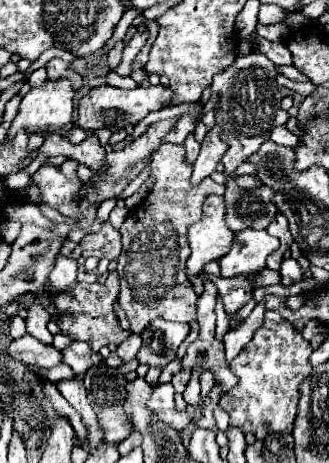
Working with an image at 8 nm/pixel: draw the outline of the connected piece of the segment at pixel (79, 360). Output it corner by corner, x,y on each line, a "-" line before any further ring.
72,342
66,350
62,350
62,362
68,364
74,370
74,374
78,374
78,372
86,372
88,368
100,364
102,358
100,358
100,354
90,352
88,344

